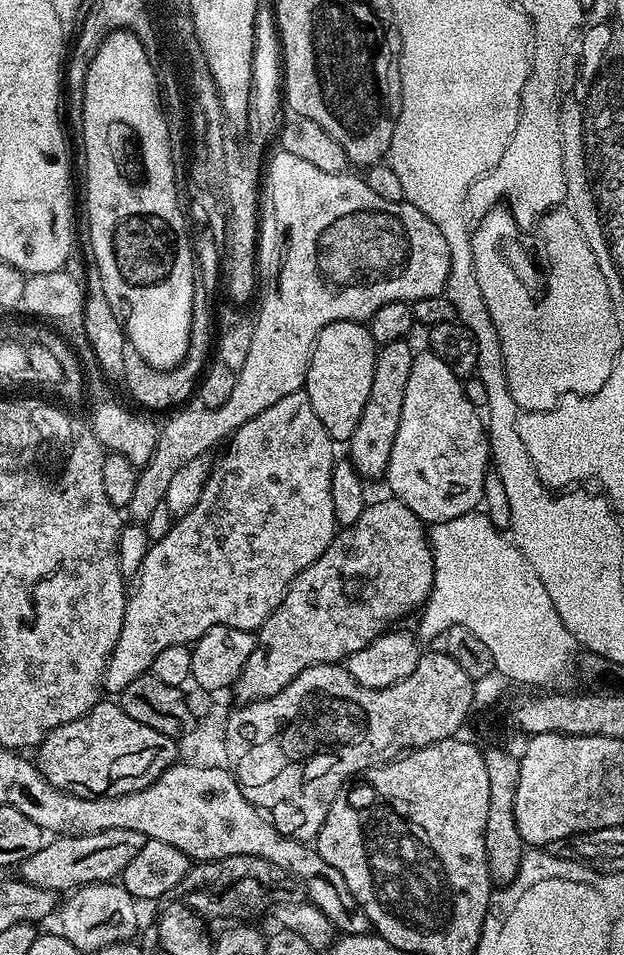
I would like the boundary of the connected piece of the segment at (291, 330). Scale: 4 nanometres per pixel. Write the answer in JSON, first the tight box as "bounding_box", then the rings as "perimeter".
{"bounding_box":[126,150,452,522],"perimeter":[[[276,150],[276,153],[272,157],[270,156],[267,157],[266,171],[262,176],[262,215],[258,220],[258,272],[263,279],[264,276],[268,279],[268,289],[264,292],[264,301],[260,304],[260,313],[255,313],[254,316],[254,338],[250,345],[250,351],[247,352],[246,362],[243,363],[240,371],[237,371],[234,390],[230,394],[230,398],[226,398],[226,402],[222,402],[222,406],[217,408],[184,406],[173,411],[167,417],[169,420],[162,424],[160,437],[154,446],[154,454],[150,454],[150,462],[146,462],[139,469],[134,486],[134,498],[130,498],[126,509],[127,515],[132,515],[129,517],[133,521],[145,522],[150,518],[150,514],[158,507],[158,504],[164,502],[166,489],[170,486],[170,481],[174,479],[174,473],[181,466],[186,466],[186,462],[211,453],[210,450],[215,444],[222,443],[221,445],[223,445],[241,426],[250,422],[250,418],[258,418],[258,414],[262,414],[262,410],[270,410],[270,406],[274,406],[274,402],[286,398],[286,394],[294,394],[303,389],[318,334],[326,326],[330,326],[330,322],[338,322],[339,320],[366,322],[378,309],[386,306],[386,302],[402,302],[403,300],[411,302],[418,298],[430,298],[441,295],[447,289],[452,259],[450,258],[450,246],[446,242],[446,238],[442,238],[442,230],[437,221],[426,218],[426,214],[422,214],[422,210],[418,210],[404,200],[386,202],[386,198],[374,194],[374,190],[370,190],[370,186],[366,186],[366,182],[359,175],[352,176],[353,174],[348,172],[326,174],[326,170],[318,170],[318,166],[313,166],[310,162],[305,162],[303,158],[297,158],[294,154],[283,150]]]}

